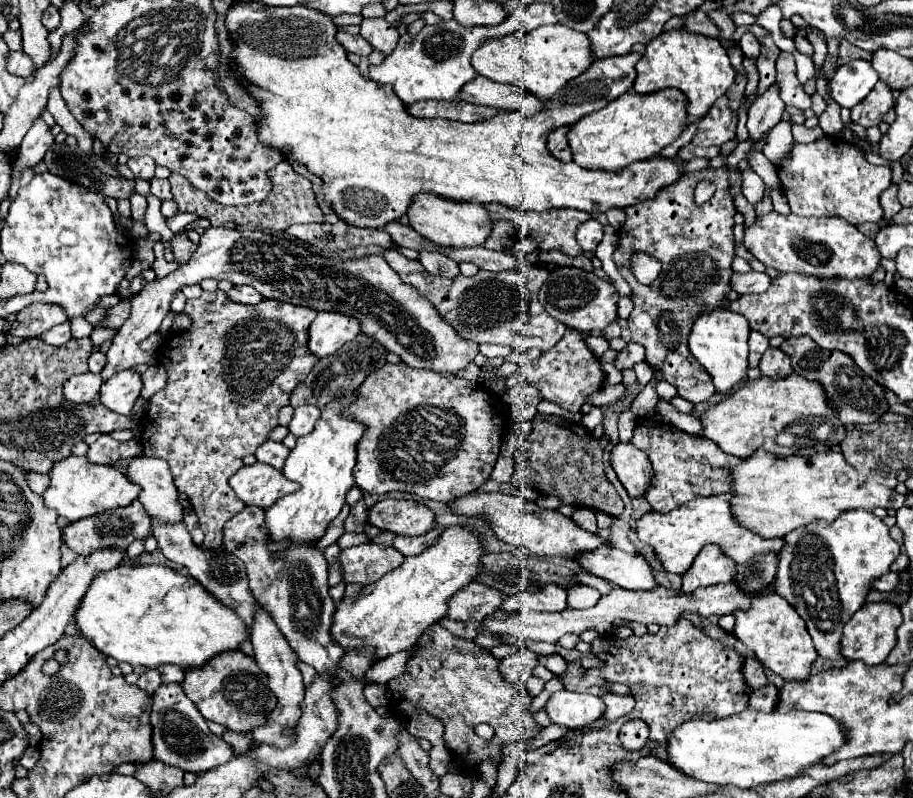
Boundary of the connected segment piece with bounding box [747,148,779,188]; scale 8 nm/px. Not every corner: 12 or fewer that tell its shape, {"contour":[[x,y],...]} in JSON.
{"contour":[[761,150],[747,152],[749,166],[767,188],[779,186],[775,164]]}

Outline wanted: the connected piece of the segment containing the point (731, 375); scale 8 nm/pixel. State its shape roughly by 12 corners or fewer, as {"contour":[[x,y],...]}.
{"contour":[[703,312],[689,350],[719,392],[747,376],[749,324]]}

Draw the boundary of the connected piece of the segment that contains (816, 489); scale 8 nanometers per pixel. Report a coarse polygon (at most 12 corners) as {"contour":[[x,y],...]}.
{"contour":[[841,452],[729,468],[739,526],[783,538],[853,508],[889,508],[895,490]]}

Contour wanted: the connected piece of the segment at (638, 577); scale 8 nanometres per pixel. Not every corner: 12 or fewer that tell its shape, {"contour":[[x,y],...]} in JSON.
{"contour":[[611,546],[577,554],[589,574],[627,590],[657,588],[641,556]]}

